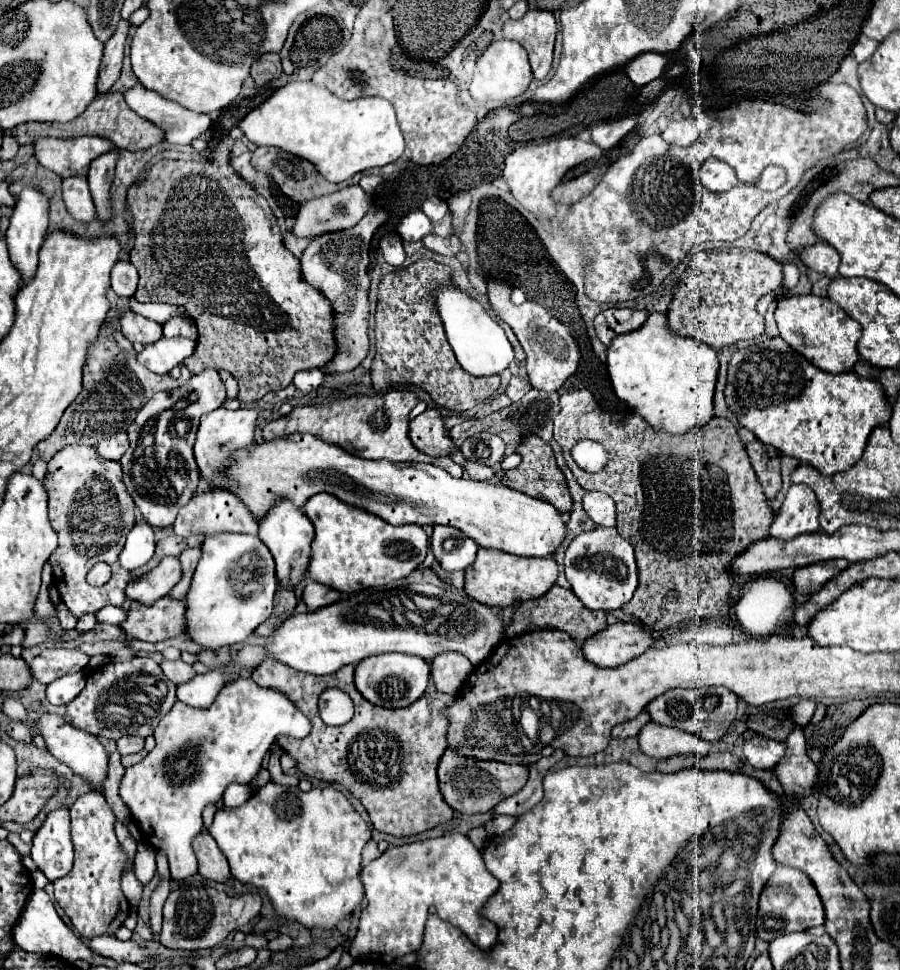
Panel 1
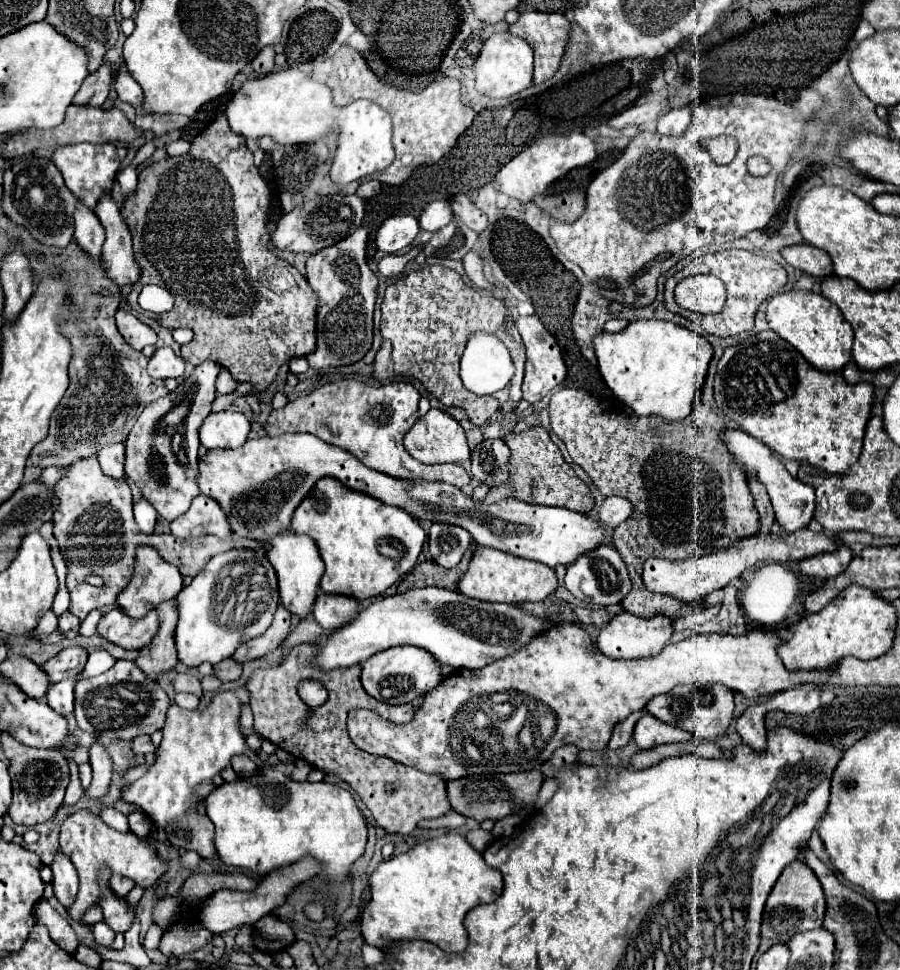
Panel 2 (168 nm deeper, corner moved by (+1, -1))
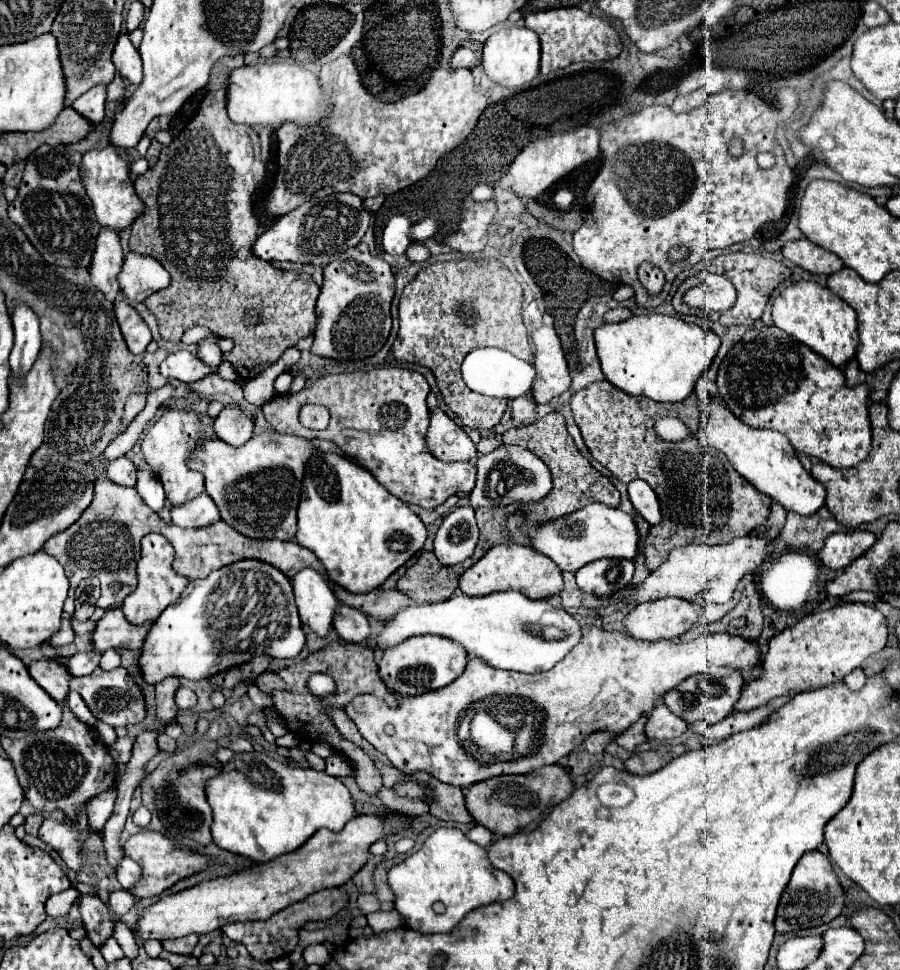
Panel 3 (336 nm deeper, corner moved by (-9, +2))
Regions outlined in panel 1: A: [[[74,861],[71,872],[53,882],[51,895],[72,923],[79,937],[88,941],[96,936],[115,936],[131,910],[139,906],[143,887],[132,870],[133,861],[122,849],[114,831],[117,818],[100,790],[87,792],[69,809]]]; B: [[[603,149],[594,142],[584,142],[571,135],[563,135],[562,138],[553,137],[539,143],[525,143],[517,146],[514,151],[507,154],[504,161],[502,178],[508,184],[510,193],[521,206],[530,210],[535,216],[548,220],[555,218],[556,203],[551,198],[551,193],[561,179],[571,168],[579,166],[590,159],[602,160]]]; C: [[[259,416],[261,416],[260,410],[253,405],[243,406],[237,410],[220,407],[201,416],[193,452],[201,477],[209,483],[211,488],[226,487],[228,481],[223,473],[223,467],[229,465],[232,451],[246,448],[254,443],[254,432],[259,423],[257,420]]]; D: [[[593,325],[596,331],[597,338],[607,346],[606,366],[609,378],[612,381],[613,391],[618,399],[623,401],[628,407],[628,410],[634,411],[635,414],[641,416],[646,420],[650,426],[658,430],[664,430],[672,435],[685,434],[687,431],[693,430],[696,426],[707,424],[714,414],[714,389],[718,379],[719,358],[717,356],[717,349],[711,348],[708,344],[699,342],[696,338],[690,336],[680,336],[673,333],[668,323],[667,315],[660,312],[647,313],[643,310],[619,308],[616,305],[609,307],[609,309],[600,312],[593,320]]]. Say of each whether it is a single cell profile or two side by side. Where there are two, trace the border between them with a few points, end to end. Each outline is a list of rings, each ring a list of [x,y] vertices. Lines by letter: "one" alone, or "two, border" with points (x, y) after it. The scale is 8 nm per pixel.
A: two, border (131, 869), (128, 868), (121, 875), (120, 879), (122, 893), (131, 909)
B: one
C: one
D: two, border (648, 314), (636, 329), (619, 333), (609, 342), (608, 346)

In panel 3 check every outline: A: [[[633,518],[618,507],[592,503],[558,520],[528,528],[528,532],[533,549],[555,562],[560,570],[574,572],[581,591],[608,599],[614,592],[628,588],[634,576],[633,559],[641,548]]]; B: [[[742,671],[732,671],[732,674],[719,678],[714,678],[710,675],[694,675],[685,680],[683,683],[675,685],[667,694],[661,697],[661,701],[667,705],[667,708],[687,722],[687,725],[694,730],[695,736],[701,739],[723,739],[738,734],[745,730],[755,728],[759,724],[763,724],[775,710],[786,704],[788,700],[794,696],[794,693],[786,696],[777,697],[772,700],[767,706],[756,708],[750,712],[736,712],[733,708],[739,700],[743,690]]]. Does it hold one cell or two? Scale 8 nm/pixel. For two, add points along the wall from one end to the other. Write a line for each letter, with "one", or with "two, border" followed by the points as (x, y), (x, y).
A: two, border (632, 561), (618, 557), (600, 558), (585, 563), (574, 572)
B: two, border (734, 711), (713, 724), (699, 720), (689, 725)

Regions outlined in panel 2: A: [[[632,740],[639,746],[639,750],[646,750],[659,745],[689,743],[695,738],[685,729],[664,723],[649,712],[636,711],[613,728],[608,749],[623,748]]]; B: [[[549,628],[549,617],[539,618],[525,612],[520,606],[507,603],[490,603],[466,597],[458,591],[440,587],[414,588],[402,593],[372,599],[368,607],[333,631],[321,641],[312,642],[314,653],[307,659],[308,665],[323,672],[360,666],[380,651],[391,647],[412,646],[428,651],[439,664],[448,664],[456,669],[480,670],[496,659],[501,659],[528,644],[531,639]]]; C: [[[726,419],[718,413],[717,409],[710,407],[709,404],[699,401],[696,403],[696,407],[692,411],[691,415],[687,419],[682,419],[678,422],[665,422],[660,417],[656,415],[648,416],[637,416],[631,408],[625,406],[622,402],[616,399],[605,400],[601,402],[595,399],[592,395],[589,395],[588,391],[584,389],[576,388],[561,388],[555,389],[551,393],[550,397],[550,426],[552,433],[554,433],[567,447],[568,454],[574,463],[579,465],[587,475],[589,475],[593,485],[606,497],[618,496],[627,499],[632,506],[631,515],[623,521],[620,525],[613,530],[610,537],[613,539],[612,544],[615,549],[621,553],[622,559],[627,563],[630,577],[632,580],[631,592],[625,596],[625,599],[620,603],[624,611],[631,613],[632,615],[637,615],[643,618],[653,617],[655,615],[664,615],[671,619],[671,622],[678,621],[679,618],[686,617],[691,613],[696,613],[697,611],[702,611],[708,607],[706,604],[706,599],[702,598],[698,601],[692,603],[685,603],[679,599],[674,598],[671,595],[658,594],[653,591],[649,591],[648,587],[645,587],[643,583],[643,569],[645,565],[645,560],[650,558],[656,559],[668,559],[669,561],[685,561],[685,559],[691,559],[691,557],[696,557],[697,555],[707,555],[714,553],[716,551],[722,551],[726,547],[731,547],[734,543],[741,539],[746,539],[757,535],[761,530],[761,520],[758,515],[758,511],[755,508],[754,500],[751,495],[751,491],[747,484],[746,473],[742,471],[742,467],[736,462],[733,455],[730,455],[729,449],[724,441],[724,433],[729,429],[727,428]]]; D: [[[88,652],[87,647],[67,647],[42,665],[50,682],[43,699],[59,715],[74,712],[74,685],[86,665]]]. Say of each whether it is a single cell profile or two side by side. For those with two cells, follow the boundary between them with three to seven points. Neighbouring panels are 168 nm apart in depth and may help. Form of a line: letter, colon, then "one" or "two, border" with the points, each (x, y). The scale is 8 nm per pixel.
A: two, border (644, 711), (634, 724), (631, 735), (632, 739)
B: one
C: one
D: two, border (77, 677), (67, 677), (50, 683)

